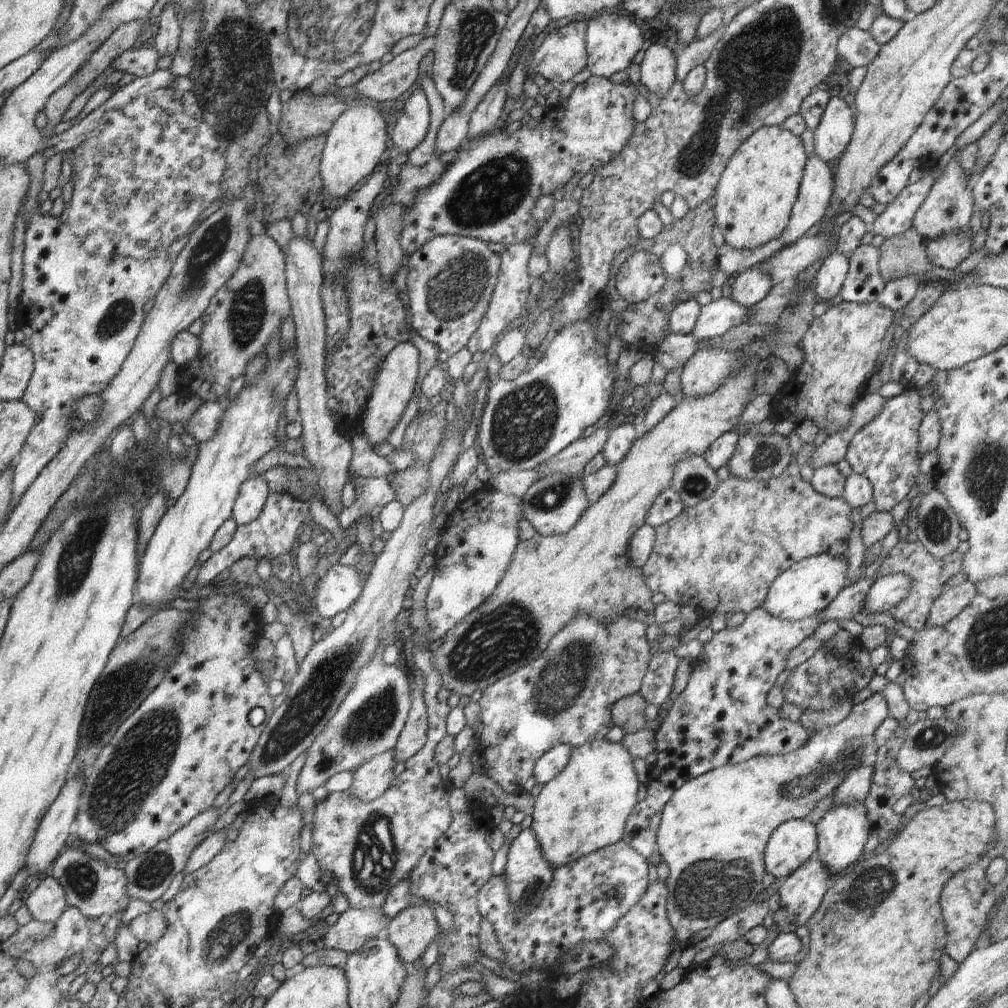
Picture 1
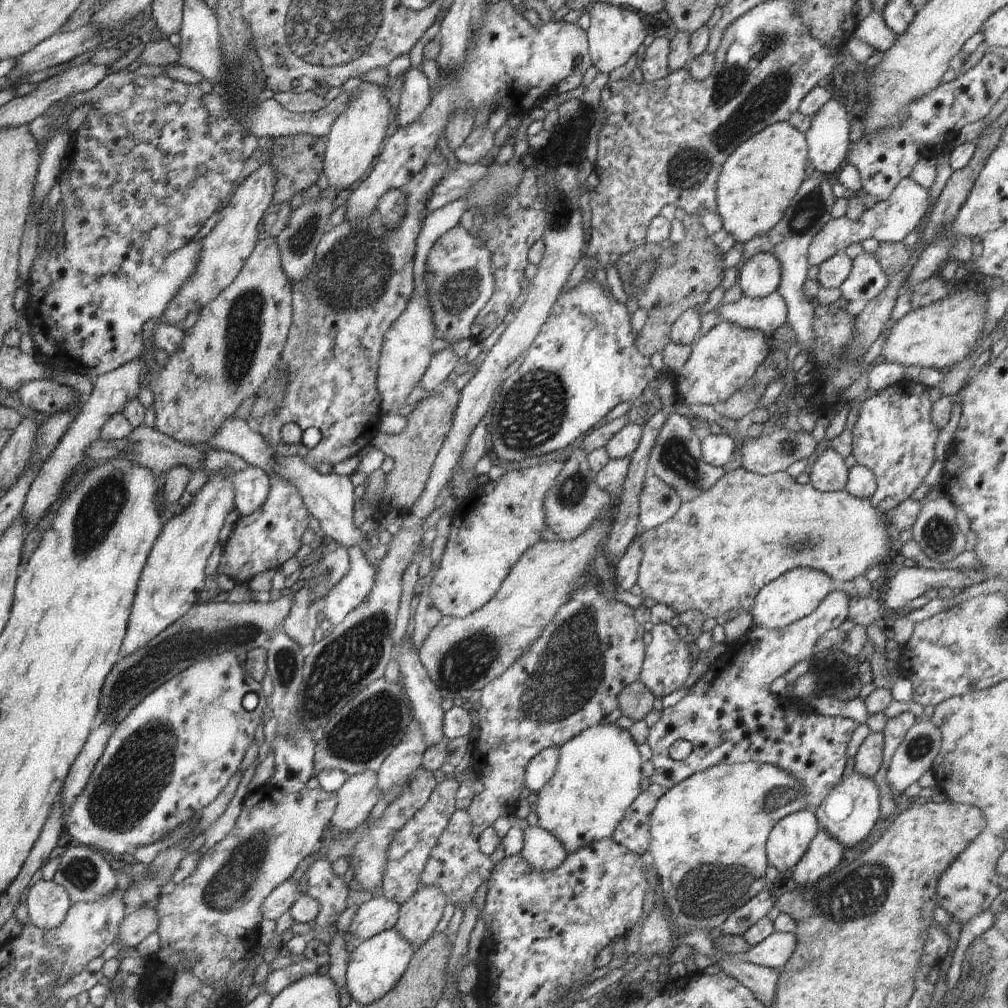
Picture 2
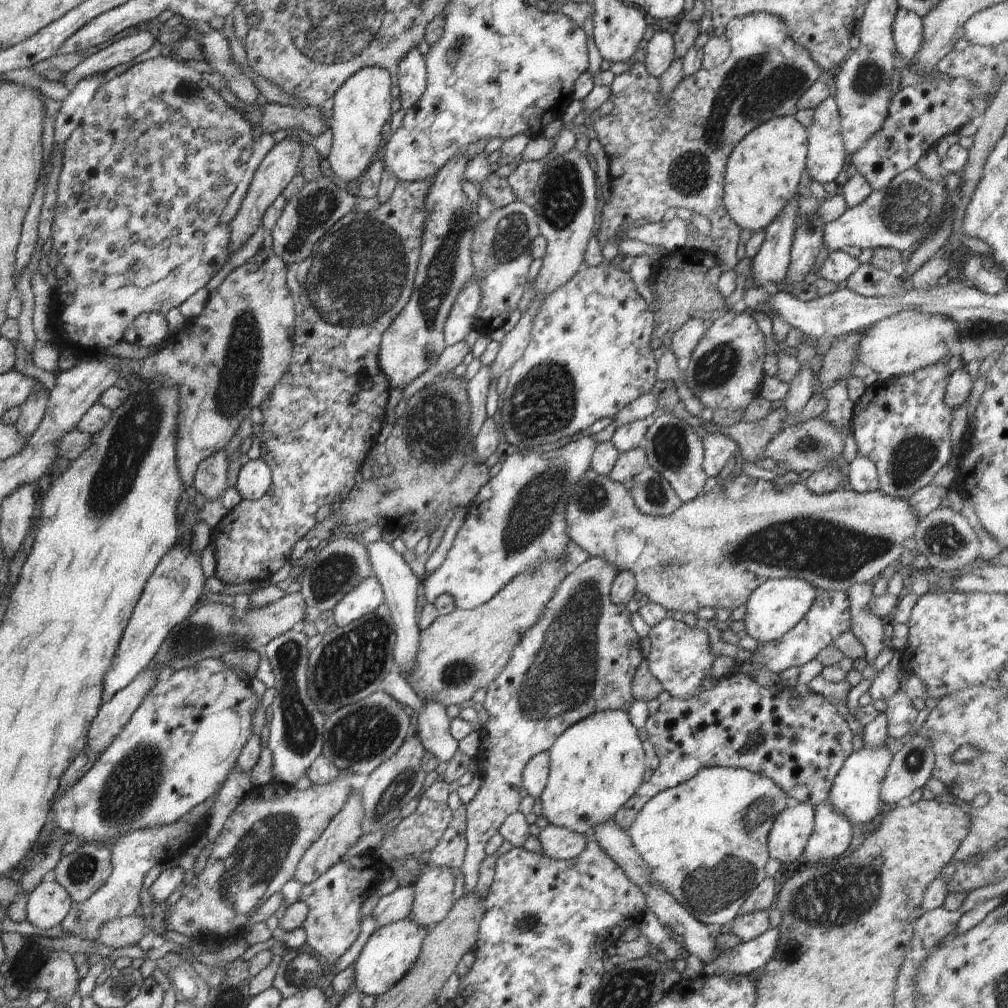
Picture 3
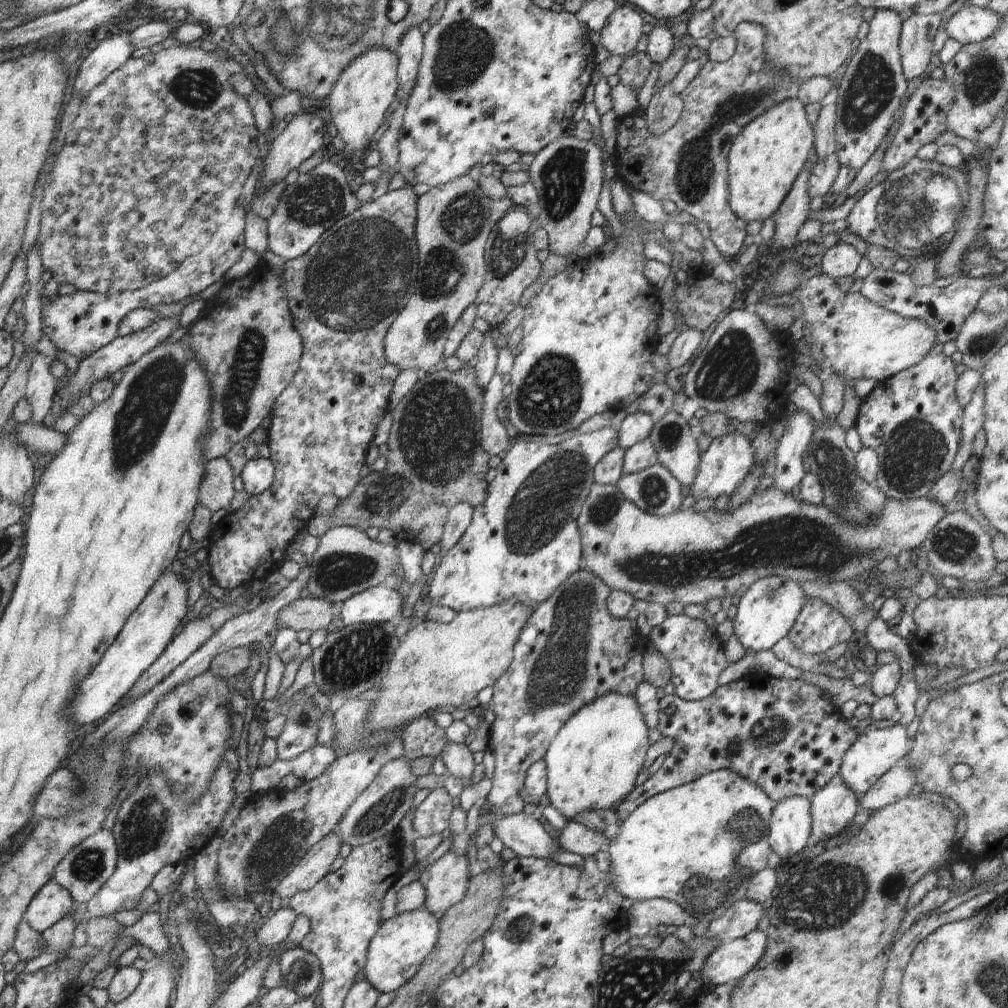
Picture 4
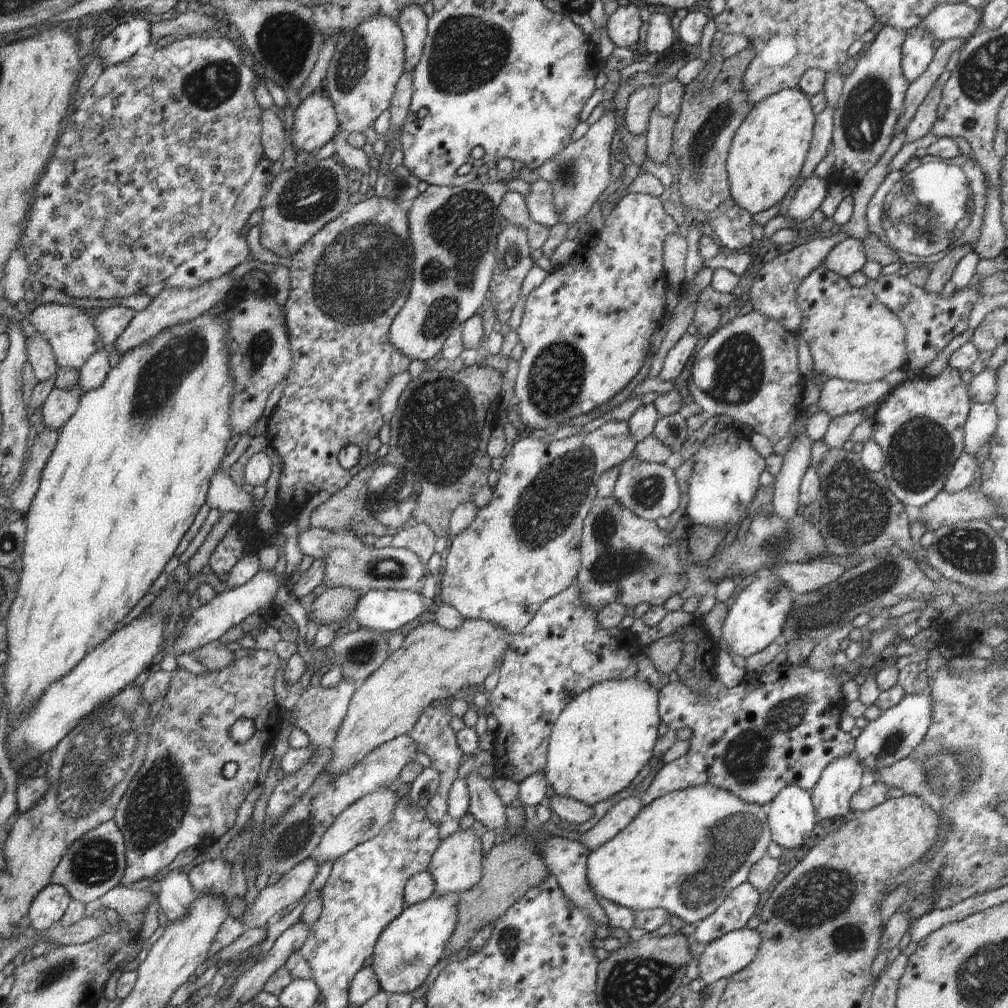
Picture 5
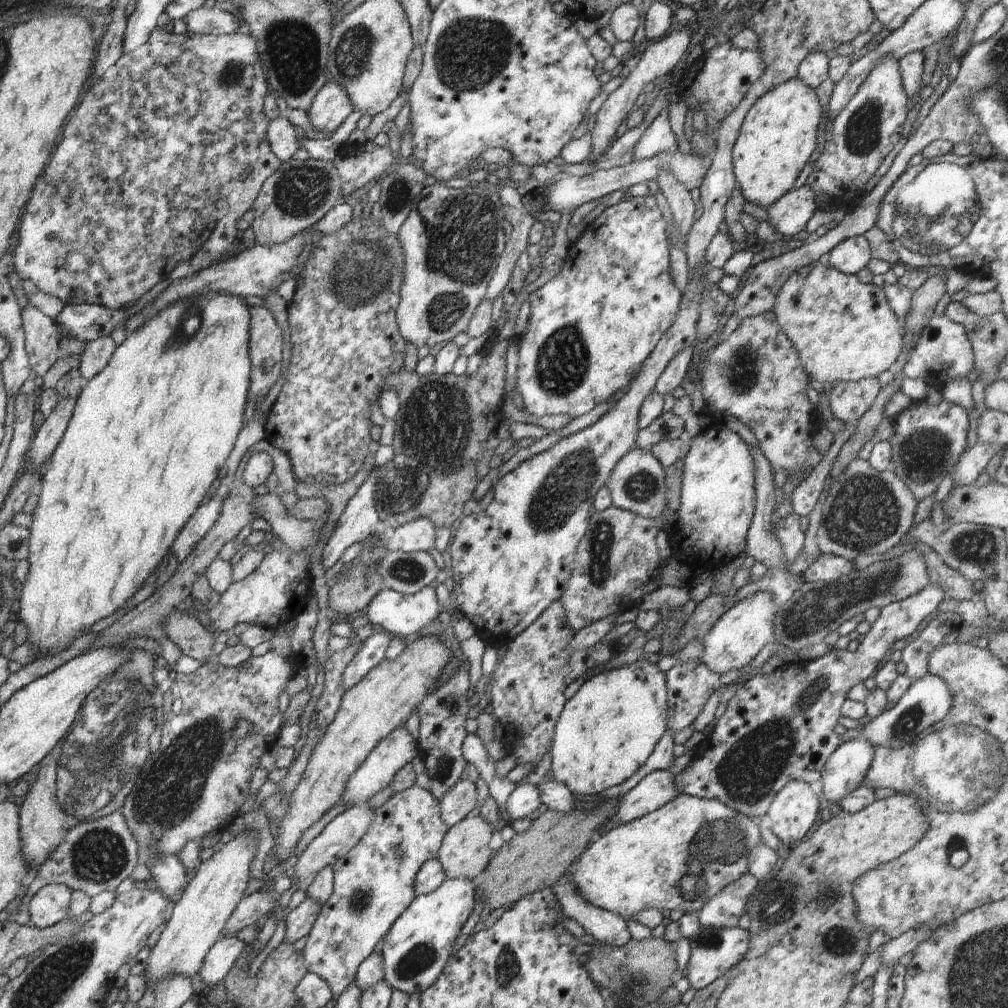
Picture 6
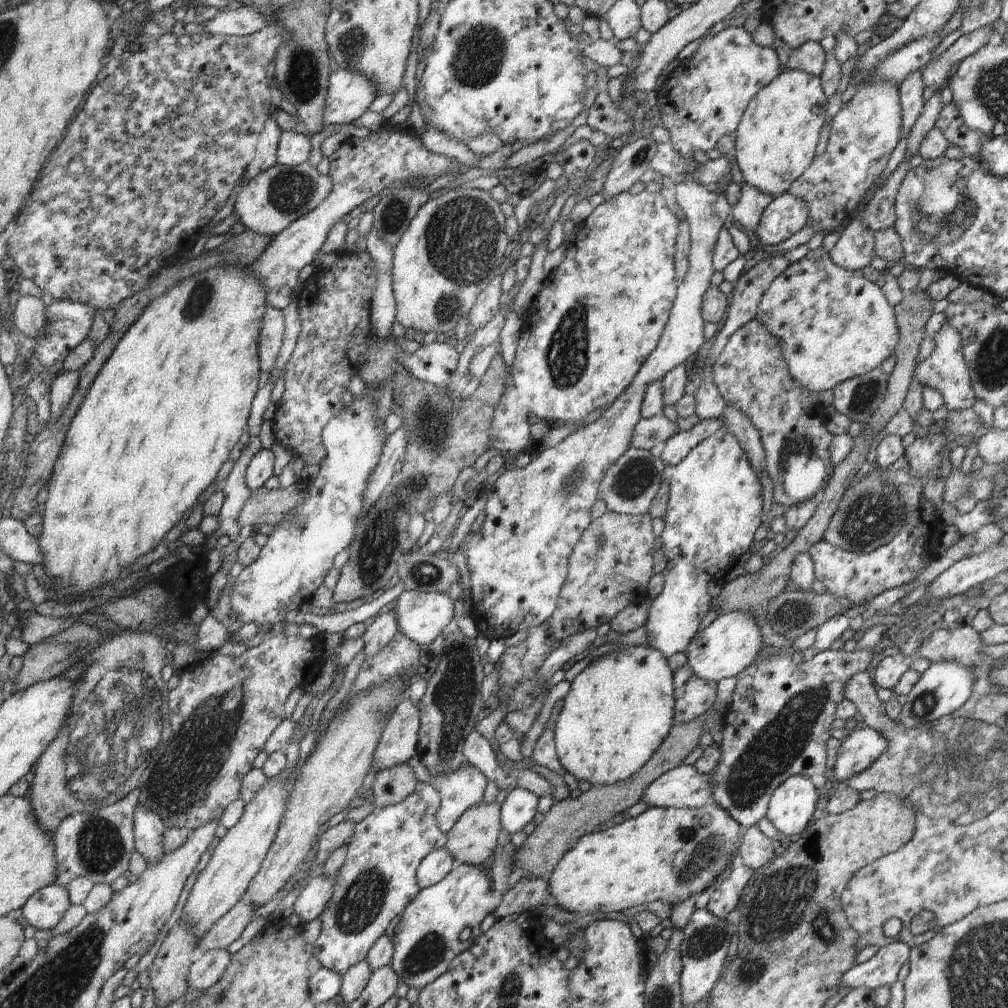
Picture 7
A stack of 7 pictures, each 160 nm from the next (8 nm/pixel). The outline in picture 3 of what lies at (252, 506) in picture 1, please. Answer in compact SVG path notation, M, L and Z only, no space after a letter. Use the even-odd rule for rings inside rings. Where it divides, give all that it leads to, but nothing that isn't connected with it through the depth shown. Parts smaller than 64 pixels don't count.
M250 459L241 466L235 488L242 500L255 501L268 492L272 482L270 467L262 459Z

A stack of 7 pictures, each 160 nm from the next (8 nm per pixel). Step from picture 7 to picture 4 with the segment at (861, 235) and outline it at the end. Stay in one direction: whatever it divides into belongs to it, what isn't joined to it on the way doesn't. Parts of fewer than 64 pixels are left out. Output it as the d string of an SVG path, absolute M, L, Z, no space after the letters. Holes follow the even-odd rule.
M838 242L832 246L824 255L822 260L822 271L827 276L840 279L855 274L863 256L859 254L854 246Z

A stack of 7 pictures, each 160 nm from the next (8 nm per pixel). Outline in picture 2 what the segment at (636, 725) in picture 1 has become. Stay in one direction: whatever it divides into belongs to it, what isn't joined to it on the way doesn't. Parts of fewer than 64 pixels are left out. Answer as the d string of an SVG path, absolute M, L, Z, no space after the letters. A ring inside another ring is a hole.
M638 680L618 695L617 701L620 712L633 721L642 721L653 710L655 696Z

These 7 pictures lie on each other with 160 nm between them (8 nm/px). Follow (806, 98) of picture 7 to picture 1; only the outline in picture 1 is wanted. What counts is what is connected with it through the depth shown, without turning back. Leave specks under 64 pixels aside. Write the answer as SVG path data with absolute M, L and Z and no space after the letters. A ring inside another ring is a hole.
M779 125L760 127L740 145L723 170L714 192L715 225L720 228L726 245L736 250L755 249L781 236L787 229L792 207L798 198L806 161L802 139Z

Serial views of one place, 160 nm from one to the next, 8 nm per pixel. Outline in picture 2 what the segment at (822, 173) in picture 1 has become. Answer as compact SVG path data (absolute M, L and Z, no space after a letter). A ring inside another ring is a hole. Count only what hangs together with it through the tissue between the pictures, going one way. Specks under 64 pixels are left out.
M814 173L809 178L804 179L798 192L794 195L794 198L790 201L788 208L785 210L782 220L769 230L766 234L759 237L754 237L751 241L748 241L744 245L742 260L740 264L750 257L758 256L760 253L770 253L778 259L780 263L781 270L781 281L778 292L782 295L786 304L786 320L790 323L790 326L794 329L797 336L797 343L801 346L801 351L804 351L810 358L811 362L811 350L813 349L813 344L815 343L814 331L812 326L812 319L814 316L815 303L812 299L808 298L804 294L802 284L807 280L806 272L808 272L808 257L807 250L812 242L813 236L818 234L822 227L831 219L831 208L834 204L836 197L832 195L832 189L830 183L827 181L828 176L824 174Z

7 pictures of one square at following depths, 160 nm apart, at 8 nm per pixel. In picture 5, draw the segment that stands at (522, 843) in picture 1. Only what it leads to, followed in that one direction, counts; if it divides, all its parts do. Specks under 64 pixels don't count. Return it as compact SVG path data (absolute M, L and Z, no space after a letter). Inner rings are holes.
M631 795L621 800L610 808L596 826L580 836L580 844L584 844L588 851L600 848L602 844L610 842L616 834L624 830L640 814L642 808L644 808L644 802L640 800L639 796Z

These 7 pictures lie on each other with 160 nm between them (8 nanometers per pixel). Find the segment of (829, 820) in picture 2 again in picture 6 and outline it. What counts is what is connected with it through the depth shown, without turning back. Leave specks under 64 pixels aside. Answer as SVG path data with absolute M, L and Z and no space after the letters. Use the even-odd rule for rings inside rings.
M924 674L922 678L911 683L908 691L898 700L894 708L882 712L880 716L871 722L864 721L860 726L860 737L866 738L875 748L885 747L889 752L902 748L905 743L912 742L916 736L924 733L924 730L936 724L946 717L954 702L954 694L950 692L948 682L944 682L940 676Z

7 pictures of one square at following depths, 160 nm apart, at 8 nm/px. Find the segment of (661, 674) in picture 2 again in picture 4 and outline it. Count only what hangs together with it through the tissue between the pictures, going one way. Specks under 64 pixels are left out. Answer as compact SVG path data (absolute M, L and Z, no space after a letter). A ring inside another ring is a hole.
M684 613L668 616L662 624L653 627L650 640L658 653L670 664L675 694L686 701L704 700L713 694L718 686L718 678L732 663L726 658L724 643L717 633L705 624L704 619L692 619Z

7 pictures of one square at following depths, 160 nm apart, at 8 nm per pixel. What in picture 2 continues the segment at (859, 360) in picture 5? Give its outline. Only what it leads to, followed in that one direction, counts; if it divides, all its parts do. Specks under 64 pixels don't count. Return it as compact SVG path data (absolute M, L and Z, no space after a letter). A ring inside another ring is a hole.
M964 288L958 292L951 290L948 296L934 304L911 310L889 331L879 361L903 364L905 367L924 366L939 371L951 368L964 360L972 348L977 348L986 324L987 301L987 293Z

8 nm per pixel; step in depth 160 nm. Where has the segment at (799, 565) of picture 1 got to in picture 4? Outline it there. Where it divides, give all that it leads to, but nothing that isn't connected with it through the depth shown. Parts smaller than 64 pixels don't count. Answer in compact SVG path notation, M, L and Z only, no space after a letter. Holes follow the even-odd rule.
M768 576L756 580L740 598L734 618L734 635L744 649L757 653L772 649L782 638L788 637L798 614L805 606L806 594L800 585L780 576Z

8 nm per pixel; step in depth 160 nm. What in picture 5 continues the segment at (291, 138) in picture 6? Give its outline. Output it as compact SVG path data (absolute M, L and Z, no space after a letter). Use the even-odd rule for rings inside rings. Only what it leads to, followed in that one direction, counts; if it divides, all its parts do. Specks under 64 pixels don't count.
M270 110L262 112L262 147L265 156L275 163L283 156L286 147L287 136L284 128L284 121Z

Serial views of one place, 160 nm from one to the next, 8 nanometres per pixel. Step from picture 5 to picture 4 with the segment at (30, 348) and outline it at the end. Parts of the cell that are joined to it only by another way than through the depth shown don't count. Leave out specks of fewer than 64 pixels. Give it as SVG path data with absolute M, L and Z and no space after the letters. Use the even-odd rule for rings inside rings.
M37 353L30 364L25 398L32 406L31 423L41 425L52 410L53 399L57 394L56 379L50 370L52 358Z

